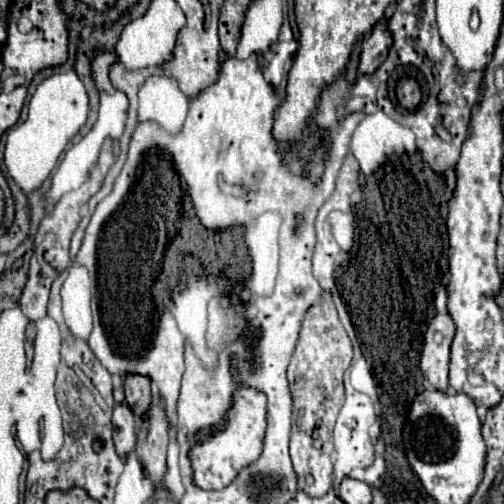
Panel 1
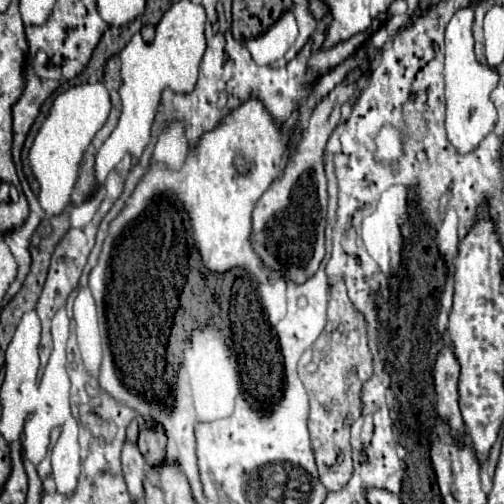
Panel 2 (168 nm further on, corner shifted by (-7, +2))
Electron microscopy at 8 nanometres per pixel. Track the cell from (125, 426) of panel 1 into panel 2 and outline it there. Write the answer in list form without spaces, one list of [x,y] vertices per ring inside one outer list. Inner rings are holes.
[[[132,441],[124,443],[124,449],[122,449],[122,469],[124,469],[124,477],[126,477],[128,491],[132,495],[132,501],[140,499],[144,495],[142,481],[144,481],[144,475],[148,471],[148,463],[140,455],[138,445],[132,443]]]

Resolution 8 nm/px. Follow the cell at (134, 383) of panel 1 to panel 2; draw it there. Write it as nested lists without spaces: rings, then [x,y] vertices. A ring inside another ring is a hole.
[[[152,423],[148,429],[142,429],[138,437],[138,447],[150,465],[160,463],[164,459],[164,449],[166,449],[166,435],[162,425]]]

